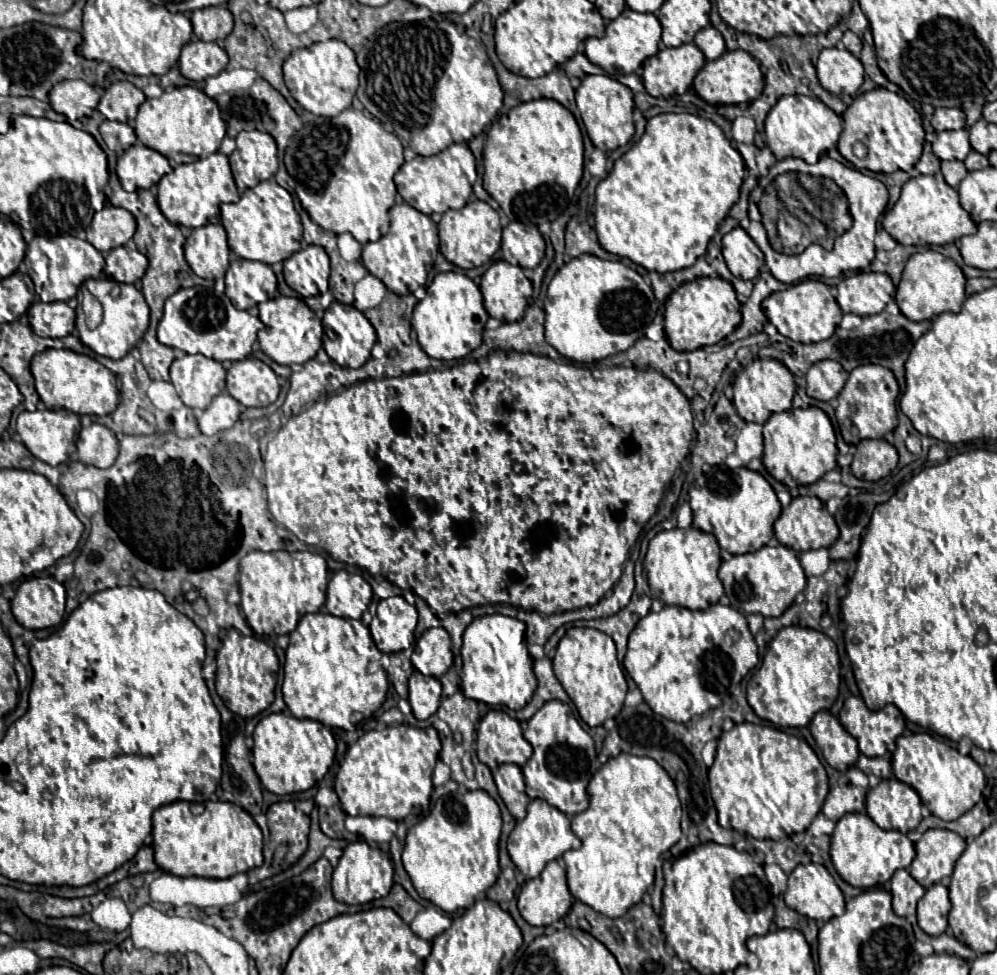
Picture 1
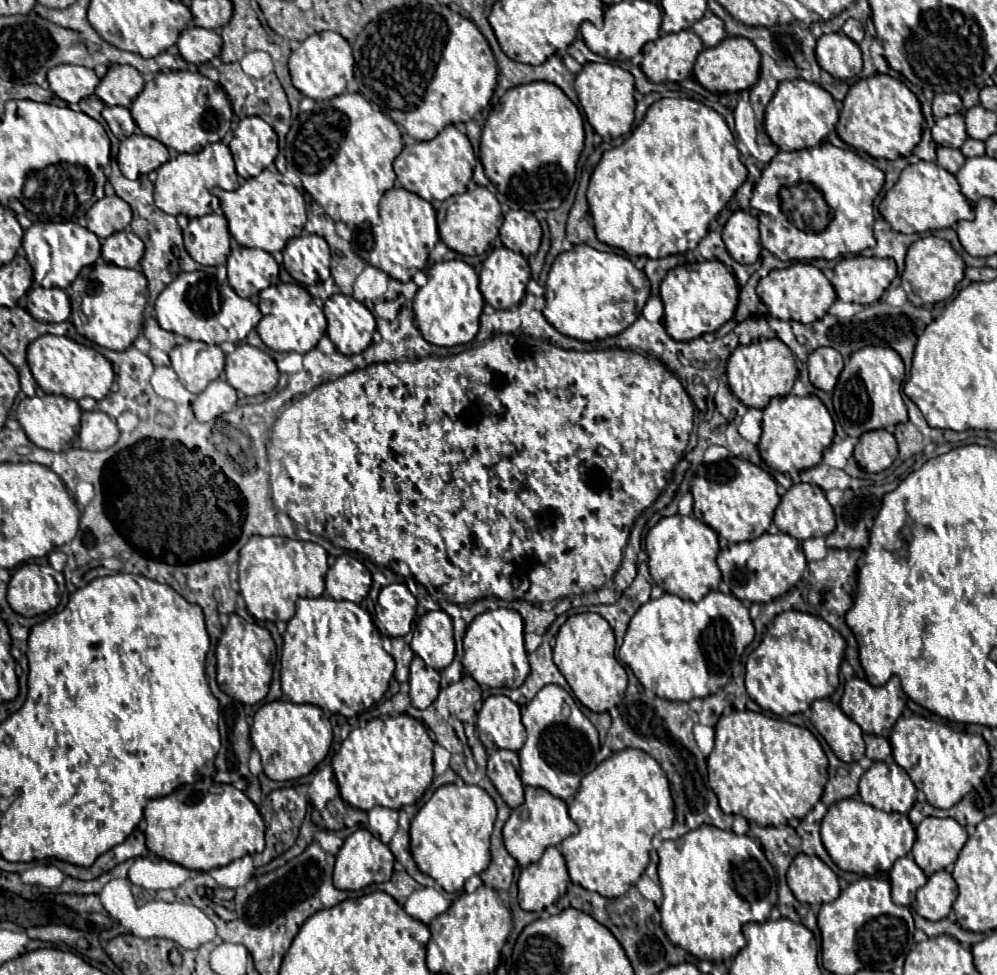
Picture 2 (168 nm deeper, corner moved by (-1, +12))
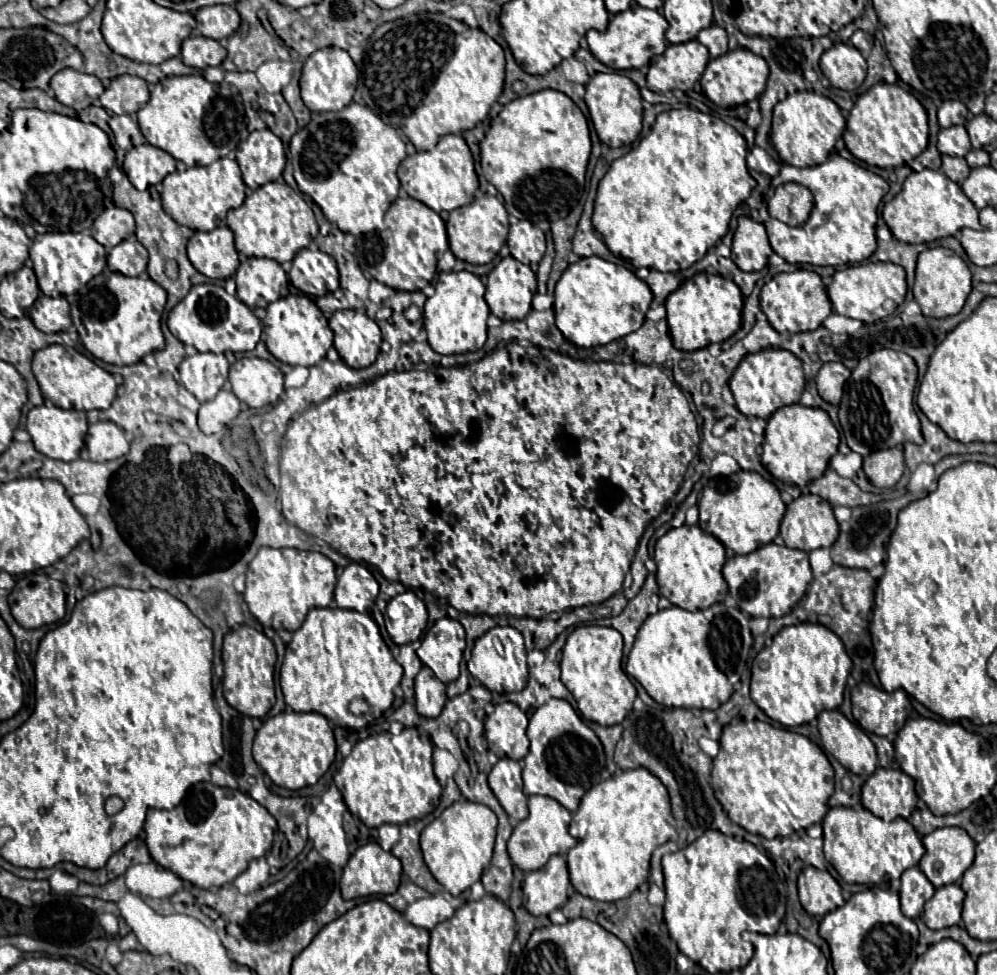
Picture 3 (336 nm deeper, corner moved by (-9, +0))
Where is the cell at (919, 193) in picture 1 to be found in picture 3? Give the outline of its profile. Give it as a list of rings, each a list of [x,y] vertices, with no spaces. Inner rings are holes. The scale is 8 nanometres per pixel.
[[[927,168],[921,172],[913,172],[905,180],[903,190],[891,202],[885,204],[883,220],[887,222],[893,236],[907,244],[921,244],[953,236],[961,228],[973,228],[973,230],[981,228],[979,212],[973,206],[973,202],[963,194],[961,186],[949,180],[941,170],[927,170]]]

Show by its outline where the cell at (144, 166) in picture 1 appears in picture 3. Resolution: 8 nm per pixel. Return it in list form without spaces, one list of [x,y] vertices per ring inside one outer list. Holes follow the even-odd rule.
[[[143,144],[139,148],[135,148],[139,152],[139,164],[131,164],[129,166],[129,158],[125,160],[125,172],[129,174],[129,180],[133,186],[137,186],[139,190],[147,188],[147,186],[155,186],[159,184],[167,174],[175,172],[175,158],[171,154],[167,154],[161,148],[155,148],[151,144]],[[133,168],[133,170],[129,170]],[[137,168],[137,170],[135,170]],[[131,174],[141,174],[141,176],[131,176]]]

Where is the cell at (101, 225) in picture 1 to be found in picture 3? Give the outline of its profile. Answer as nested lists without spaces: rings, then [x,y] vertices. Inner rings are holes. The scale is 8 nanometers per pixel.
[[[117,206],[105,210],[99,216],[99,220],[95,220],[91,226],[91,236],[105,248],[113,248],[133,234],[135,234],[133,214],[125,208],[117,208]]]

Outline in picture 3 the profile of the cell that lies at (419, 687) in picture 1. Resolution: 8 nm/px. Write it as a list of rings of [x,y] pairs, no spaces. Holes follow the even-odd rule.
[[[423,666],[415,676],[415,706],[425,718],[437,718],[447,702],[445,684],[435,678],[431,668]]]

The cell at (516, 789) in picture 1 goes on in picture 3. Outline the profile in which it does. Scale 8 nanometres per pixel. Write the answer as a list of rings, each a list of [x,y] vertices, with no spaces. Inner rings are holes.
[[[501,758],[489,774],[489,786],[513,820],[519,822],[527,818],[529,812],[527,812],[527,796],[523,794],[521,762]]]

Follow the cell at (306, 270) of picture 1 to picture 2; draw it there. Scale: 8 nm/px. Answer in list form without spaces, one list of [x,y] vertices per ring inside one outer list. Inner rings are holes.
[[[305,234],[291,238],[283,248],[285,270],[301,284],[317,284],[331,276],[331,252],[321,236]]]

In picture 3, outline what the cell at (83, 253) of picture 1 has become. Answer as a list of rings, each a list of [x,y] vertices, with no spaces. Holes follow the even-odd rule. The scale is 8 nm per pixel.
[[[49,232],[38,234],[31,246],[31,260],[39,288],[44,295],[56,298],[79,291],[89,280],[103,272],[107,250],[88,232]]]

